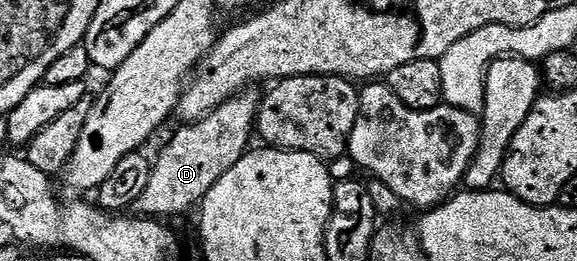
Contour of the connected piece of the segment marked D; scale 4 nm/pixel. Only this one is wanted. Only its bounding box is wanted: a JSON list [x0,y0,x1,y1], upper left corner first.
[131,90,261,218]

